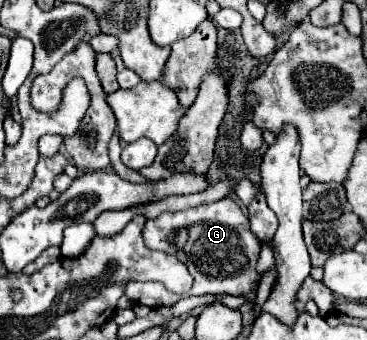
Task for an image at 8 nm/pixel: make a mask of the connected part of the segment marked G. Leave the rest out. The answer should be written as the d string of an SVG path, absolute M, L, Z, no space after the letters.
M223 198L215 204L203 204L203 206L197 206L197 208L183 210L183 212L163 212L159 218L147 220L147 224L143 228L143 238L145 238L147 248L165 250L165 252L177 256L189 268L195 282L193 282L193 288L187 292L187 296L231 294L231 296L243 296L245 300L255 304L257 288L259 288L261 276L263 276L263 274L257 272L261 242L251 232L247 214L241 210L241 206L233 198Z

